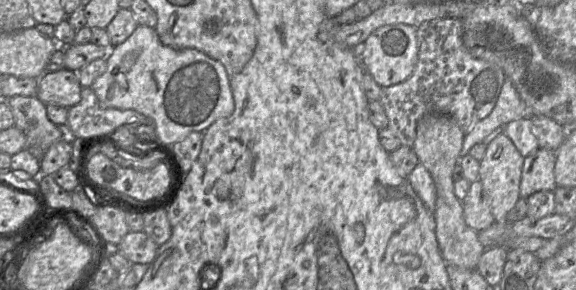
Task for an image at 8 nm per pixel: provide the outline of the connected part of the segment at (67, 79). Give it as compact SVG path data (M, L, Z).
M69 69L46 71L38 79L36 96L46 105L55 104L70 108L79 103L81 90L77 72Z

